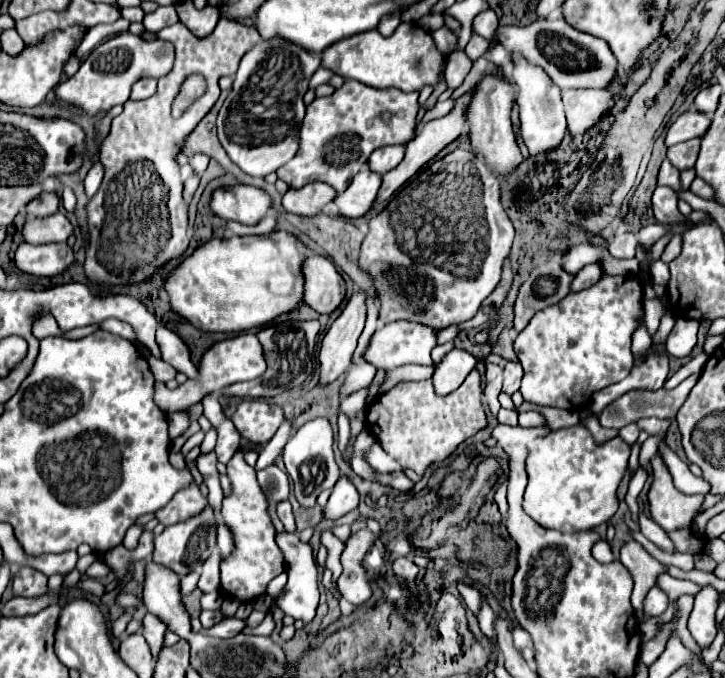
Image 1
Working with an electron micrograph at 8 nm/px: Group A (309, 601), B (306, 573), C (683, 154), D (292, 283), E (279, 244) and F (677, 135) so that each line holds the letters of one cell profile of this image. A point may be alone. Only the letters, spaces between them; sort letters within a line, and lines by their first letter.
A B
C
D E
F

